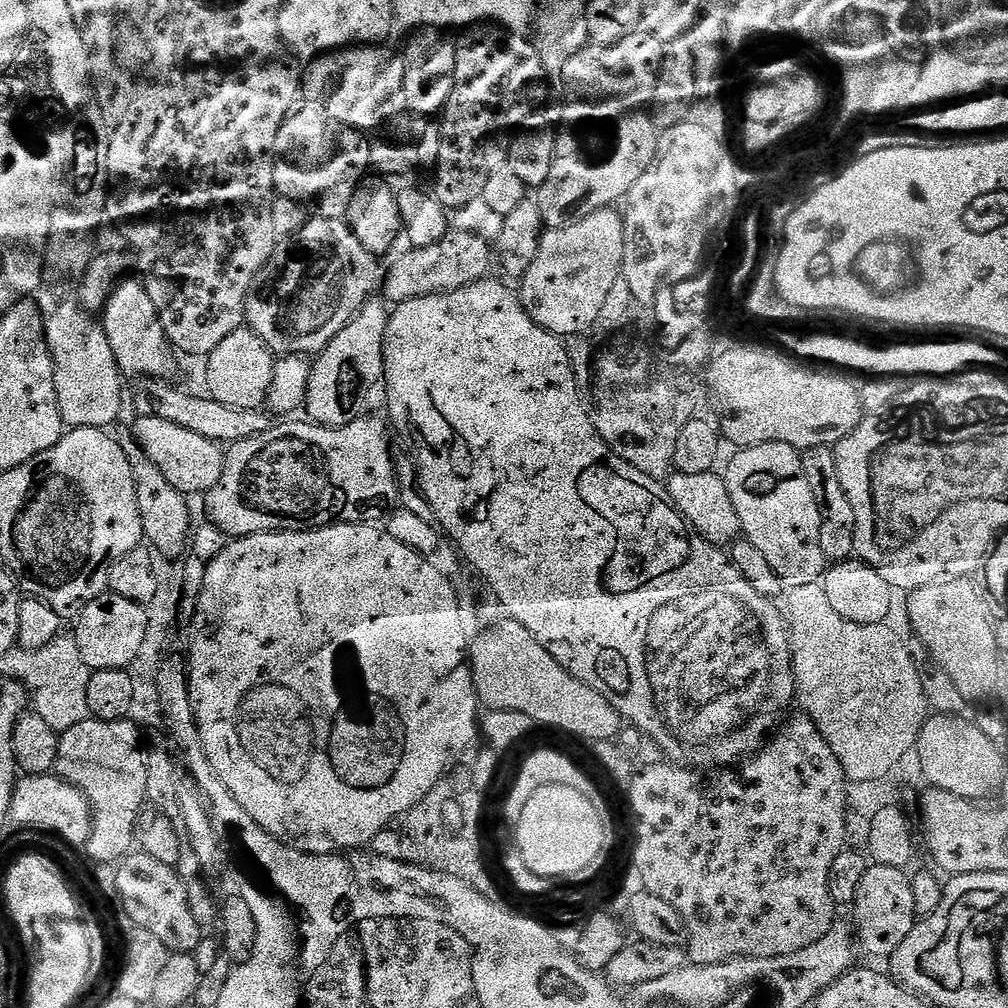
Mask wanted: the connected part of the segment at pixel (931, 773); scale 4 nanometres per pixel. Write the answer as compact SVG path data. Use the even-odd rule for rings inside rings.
M929 715L922 726L920 737L917 738L915 750L921 758L923 779L933 788L941 788L950 794L958 794L973 802L984 802L987 796L992 796L1000 788L1004 780L1004 760L996 756L997 745L980 728L979 723L968 721L964 716Z

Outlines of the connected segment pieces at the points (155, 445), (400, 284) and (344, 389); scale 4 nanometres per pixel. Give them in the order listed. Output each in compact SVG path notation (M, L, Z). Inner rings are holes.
M143 416L137 419L135 439L146 452L148 459L152 460L167 481L185 496L191 494L206 494L212 489L222 476L224 469L225 451L217 442L203 438L192 430L178 426L177 423L167 422L157 416Z
M448 231L434 246L407 250L392 265L387 265L382 276L382 296L389 305L395 306L419 296L432 296L453 292L462 286L483 280L494 268L494 248L481 236L465 232Z
M373 298L356 313L356 317L315 357L306 390L303 411L313 424L327 428L350 426L365 415L372 391L384 379L384 339L390 308L383 299Z

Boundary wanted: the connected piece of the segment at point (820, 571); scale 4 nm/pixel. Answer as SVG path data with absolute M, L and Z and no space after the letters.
M759 444L753 448L739 449L735 455L736 457L728 464L728 472L725 471L723 477L726 486L730 490L730 502L734 502L734 510L738 510L741 533L750 543L758 546L758 551L766 558L766 562L770 562L774 574L778 574L778 578L783 580L789 589L811 583L821 583L826 571L826 561L822 554L822 542L818 542L818 530L822 526L822 518L818 514L818 502L814 502L814 490L810 490L810 482L806 482L806 474L802 470L801 453L785 444Z

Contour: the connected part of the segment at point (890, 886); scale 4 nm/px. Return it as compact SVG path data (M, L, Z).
M873 863L866 870L866 878L862 878L862 886L858 890L854 905L854 932L863 951L865 948L872 956L888 958L895 948L902 946L902 942L918 922L912 879L905 869L894 866Z

